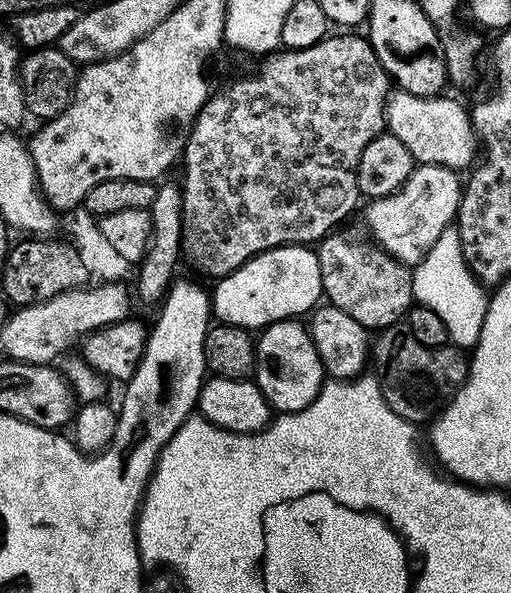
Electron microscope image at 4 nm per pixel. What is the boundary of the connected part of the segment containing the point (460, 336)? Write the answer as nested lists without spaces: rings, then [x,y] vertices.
[[[456,229],[442,232],[442,236],[438,236],[438,244],[434,244],[427,256],[416,263],[412,270],[412,296],[419,305],[442,316],[451,345],[457,348],[475,347],[486,320],[489,295],[480,279],[472,273],[469,262],[464,259],[460,233]]]

